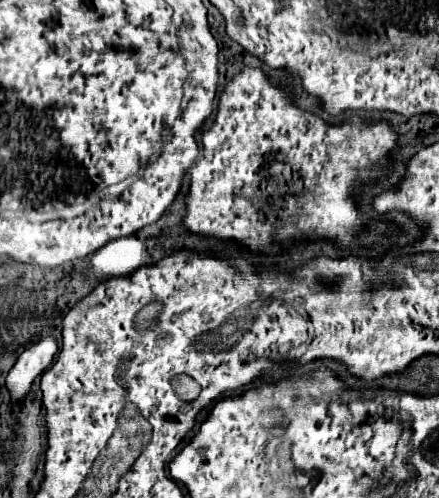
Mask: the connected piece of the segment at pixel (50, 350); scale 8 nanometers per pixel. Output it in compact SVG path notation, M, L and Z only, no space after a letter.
M48 335L48 337L40 337L38 343L34 343L32 347L28 347L18 355L14 367L6 377L6 387L12 393L14 401L22 399L30 391L34 377L38 377L40 373L44 373L46 367L50 367L56 353L58 353L58 345L54 337Z

